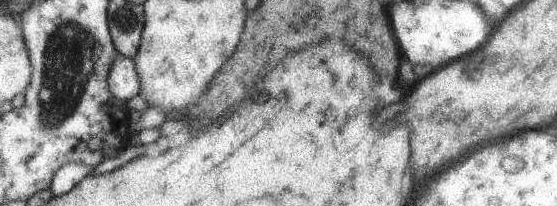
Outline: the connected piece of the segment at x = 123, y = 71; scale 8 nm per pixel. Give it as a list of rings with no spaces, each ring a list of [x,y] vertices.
[[[115,60],[108,78],[112,94],[121,101],[127,102],[141,93],[142,81],[135,60]]]

